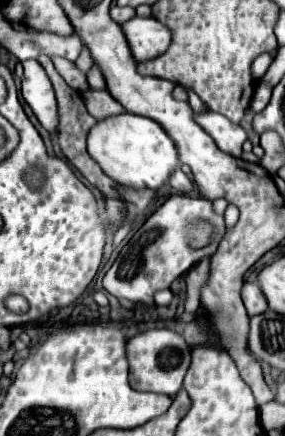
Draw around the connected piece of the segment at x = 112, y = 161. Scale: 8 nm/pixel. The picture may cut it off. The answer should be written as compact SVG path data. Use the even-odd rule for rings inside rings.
M132 113L98 121L96 127L88 133L88 153L102 167L102 171L106 171L108 177L136 189L160 189L168 183L174 169L180 165L176 143L170 139L170 135L166 135L160 123Z

